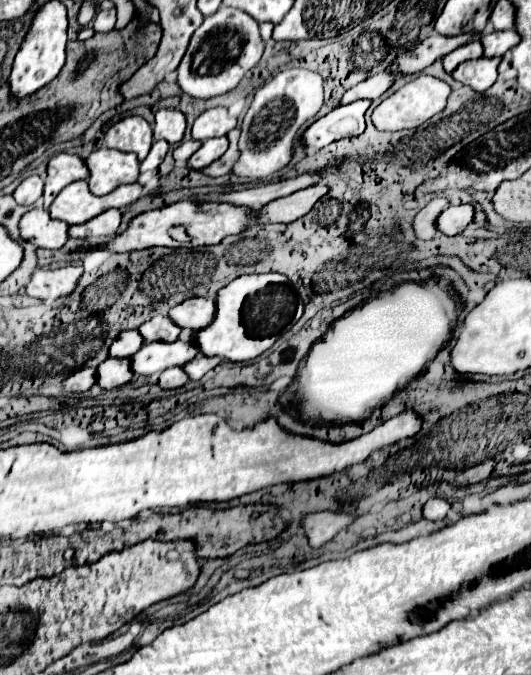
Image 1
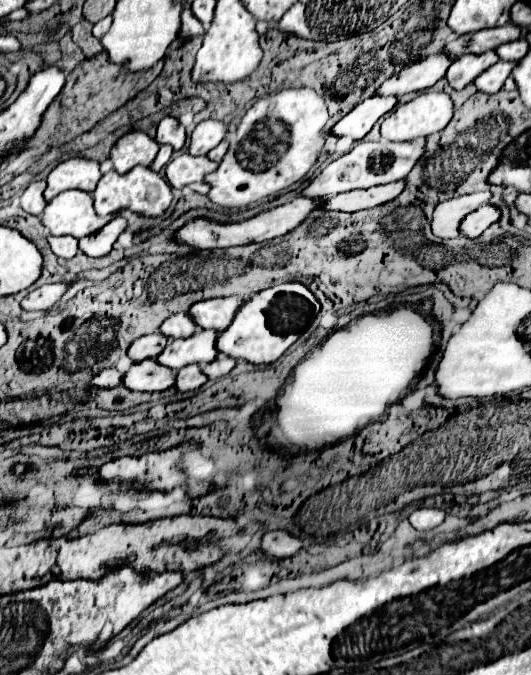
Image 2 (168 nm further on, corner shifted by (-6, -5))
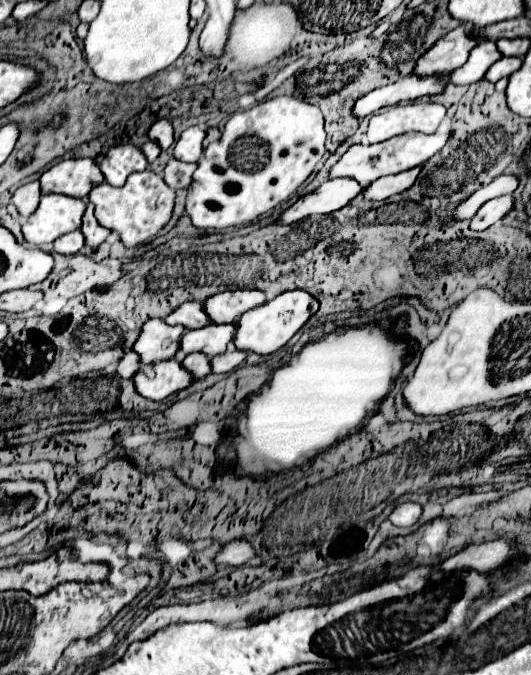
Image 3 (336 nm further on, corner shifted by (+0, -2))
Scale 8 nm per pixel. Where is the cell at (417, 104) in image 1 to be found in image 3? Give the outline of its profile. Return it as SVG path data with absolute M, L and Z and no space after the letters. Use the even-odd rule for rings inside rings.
M404 103L388 107L372 115L368 125L368 143L380 143L408 131L434 133L444 115L446 109L438 103Z

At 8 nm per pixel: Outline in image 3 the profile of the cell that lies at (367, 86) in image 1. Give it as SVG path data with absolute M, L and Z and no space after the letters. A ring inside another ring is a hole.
M460 25L448 35L444 35L432 49L428 49L418 65L416 75L430 75L430 73L452 73L456 67L464 65L472 47L476 47L478 37L472 37L472 29L468 25Z

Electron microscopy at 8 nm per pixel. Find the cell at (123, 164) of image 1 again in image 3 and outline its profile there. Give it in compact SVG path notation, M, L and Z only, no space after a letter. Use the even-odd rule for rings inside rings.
M150 169L142 173L132 173L124 187L112 187L108 183L102 183L94 187L88 197L96 205L98 223L110 231L116 231L124 247L136 247L156 239L164 225L170 221L174 209L174 191L160 175Z

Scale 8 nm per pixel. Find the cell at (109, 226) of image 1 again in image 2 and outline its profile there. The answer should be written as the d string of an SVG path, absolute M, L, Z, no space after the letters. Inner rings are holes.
M116 216L112 222L108 222L102 230L94 232L94 236L86 236L80 240L80 250L86 256L104 256L112 250L112 244L118 240L120 232L126 228L126 220L122 216Z

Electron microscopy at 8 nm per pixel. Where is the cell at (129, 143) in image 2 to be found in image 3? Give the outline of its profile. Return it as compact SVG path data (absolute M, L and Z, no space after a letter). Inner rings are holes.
M134 145L112 147L106 153L104 161L100 163L100 171L102 171L106 183L114 185L114 187L124 185L124 181L128 179L130 173L144 171L144 169L148 169L148 161L146 161L144 153Z

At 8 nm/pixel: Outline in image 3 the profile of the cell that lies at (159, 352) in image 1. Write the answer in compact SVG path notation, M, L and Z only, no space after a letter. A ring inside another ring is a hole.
M210 323L202 329L196 331L188 331L182 341L180 341L180 351L184 355L200 351L206 353L208 357L220 355L228 349L228 343L234 339L234 331L236 331L238 323L228 323L228 325L218 325L218 323Z

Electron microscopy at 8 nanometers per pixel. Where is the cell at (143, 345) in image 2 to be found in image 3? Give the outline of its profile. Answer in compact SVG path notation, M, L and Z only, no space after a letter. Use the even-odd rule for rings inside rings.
M148 319L142 325L142 333L134 343L134 351L140 355L142 363L158 363L172 359L180 349L180 337L184 333L182 325L168 325L164 319Z

